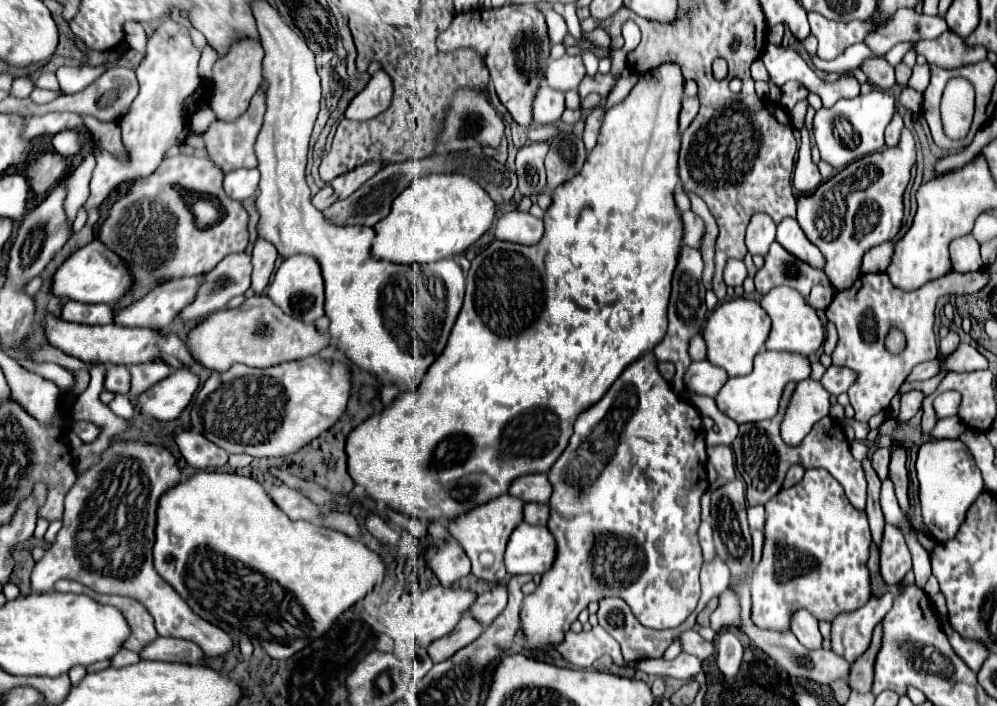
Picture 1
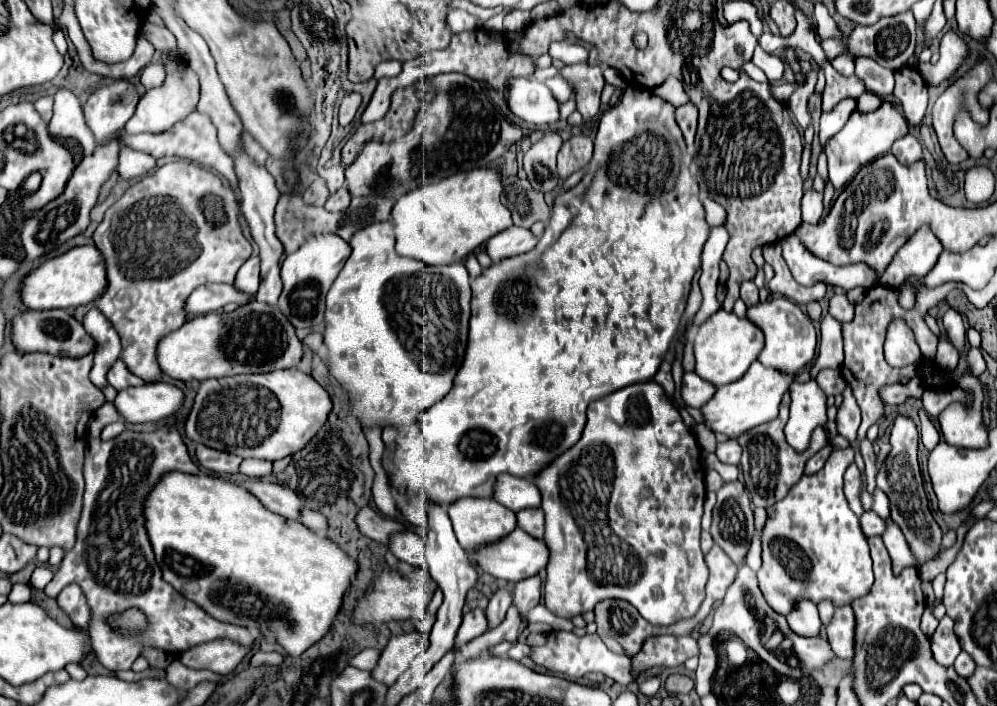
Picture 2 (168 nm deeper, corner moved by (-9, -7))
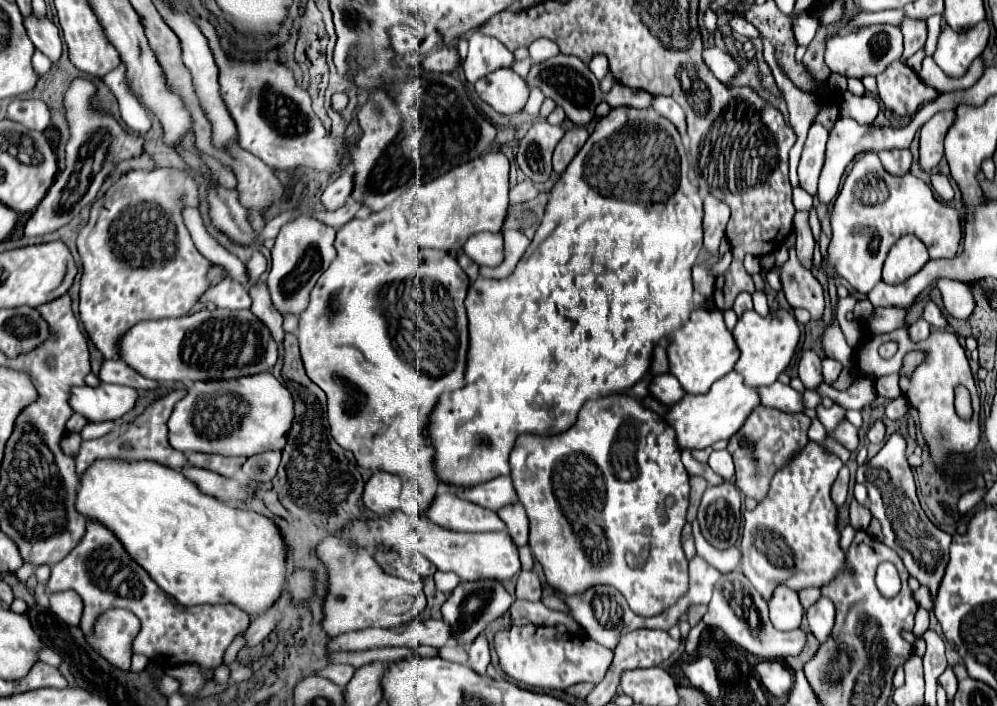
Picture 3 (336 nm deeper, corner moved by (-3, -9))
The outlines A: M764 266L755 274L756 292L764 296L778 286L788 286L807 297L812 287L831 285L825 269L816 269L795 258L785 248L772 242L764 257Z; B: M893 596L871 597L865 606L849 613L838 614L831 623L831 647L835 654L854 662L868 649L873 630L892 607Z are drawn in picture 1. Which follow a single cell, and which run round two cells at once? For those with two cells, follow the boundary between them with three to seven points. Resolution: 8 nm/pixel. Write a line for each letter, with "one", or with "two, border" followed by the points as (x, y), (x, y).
A: one
B: one

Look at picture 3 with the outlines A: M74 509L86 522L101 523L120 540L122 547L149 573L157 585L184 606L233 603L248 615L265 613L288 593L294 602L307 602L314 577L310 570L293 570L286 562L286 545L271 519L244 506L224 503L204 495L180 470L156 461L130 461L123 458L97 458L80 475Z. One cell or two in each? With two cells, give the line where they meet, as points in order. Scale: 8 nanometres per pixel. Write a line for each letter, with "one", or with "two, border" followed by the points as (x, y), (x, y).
A: one

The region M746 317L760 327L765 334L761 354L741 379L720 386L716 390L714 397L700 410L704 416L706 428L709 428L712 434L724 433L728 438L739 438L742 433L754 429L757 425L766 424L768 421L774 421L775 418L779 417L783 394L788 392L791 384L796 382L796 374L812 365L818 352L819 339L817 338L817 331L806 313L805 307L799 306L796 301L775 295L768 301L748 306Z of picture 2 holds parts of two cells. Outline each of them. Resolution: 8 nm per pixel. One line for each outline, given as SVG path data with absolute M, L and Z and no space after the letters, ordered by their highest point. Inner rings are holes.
M775 295L768 301L748 306L746 317L765 334L764 347L758 357L762 365L785 373L798 374L812 365L816 359L819 342L817 331L805 307L799 306L796 301Z
M759 360L749 367L747 373L738 381L720 386L706 405L702 406L702 415L706 428L712 434L724 433L728 438L739 438L742 433L774 421L779 417L783 394L796 382L796 373L785 373L762 365Z

